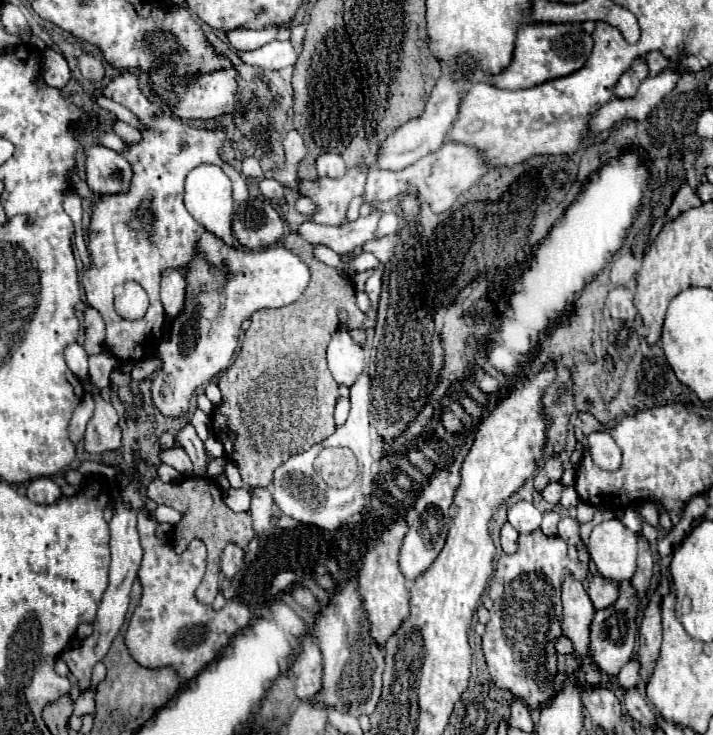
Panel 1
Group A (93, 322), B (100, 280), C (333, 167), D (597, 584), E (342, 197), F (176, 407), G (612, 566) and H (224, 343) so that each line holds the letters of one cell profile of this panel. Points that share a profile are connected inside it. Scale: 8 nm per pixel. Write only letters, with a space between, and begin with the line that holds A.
A
B
C
D
E
F H
G

